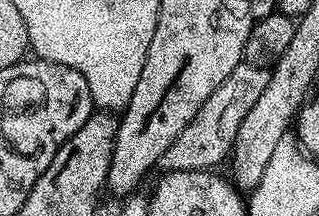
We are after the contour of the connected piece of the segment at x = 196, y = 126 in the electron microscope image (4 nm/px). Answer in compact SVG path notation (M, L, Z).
M242 63L223 79L223 83L199 107L199 115L183 127L179 139L163 151L159 165L162 170L174 173L175 171L191 171L192 169L212 170L213 165L217 165L221 160L228 158L233 152L233 144L239 135L239 127L243 124L243 119L247 116L247 111L251 111L251 106L259 100L259 94L267 91L267 79L269 69L260 65L250 65Z

